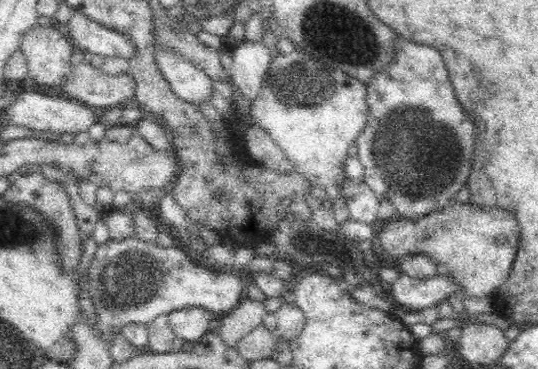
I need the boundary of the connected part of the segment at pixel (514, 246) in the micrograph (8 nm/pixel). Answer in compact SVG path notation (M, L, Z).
M454 202L444 210L418 220L396 218L377 233L384 250L398 258L424 255L458 283L459 294L468 298L491 299L509 277L518 250L518 221L501 208L478 208Z

